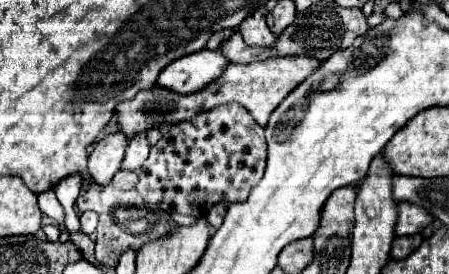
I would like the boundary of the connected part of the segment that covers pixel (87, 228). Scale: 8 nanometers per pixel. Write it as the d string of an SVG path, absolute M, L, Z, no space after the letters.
M81 213L79 215L79 225L81 225L81 233L85 235L91 235L97 227L97 213Z

